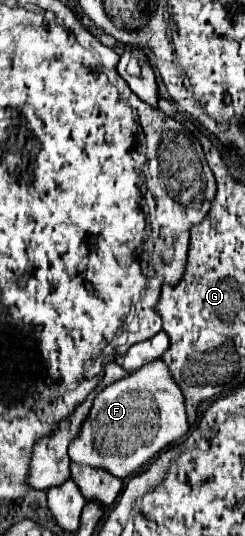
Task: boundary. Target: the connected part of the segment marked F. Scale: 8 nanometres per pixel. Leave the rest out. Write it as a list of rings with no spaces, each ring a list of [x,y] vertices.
[[[156,360],[98,392],[82,434],[70,444],[68,454],[76,464],[106,468],[110,474],[126,478],[168,444],[186,436],[188,428],[184,394],[168,366]]]

